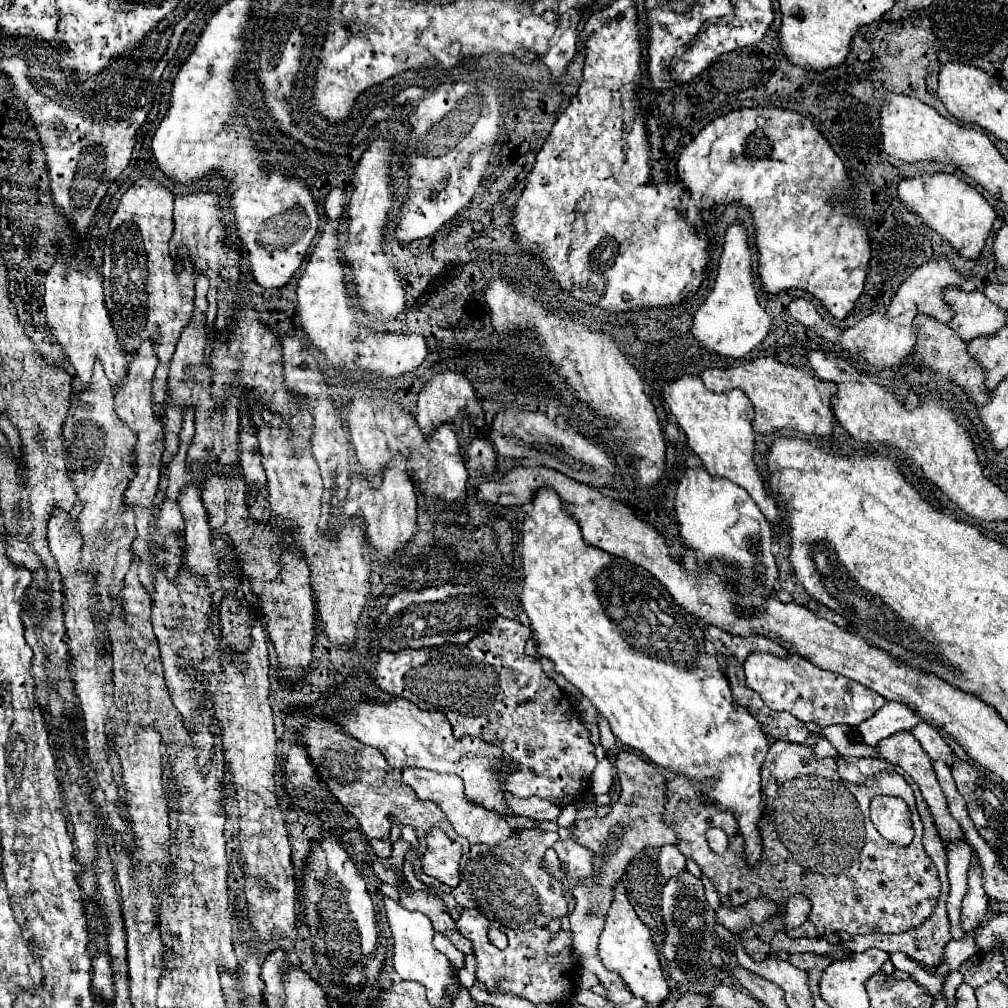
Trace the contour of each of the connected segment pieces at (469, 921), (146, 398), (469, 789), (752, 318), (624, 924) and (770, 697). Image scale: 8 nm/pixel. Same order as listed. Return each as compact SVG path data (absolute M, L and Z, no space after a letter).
M474 908L464 910L460 920L456 922L460 934L474 942L474 954L478 960L476 978L482 980L492 994L504 992L504 994L528 998L534 1004L562 1004L562 1000L574 994L576 972L580 966L572 944L572 932L560 930L556 936L552 936L546 926L534 928L530 932L506 928L506 936L510 944L506 950L498 950L494 944L490 944L486 936L490 924L492 922Z
M146 340L134 354L130 354L130 364L128 364L128 372L126 372L126 380L122 384L116 386L114 390L114 400L116 400L116 412L118 416L138 434L138 444L136 444L136 478L132 480L132 484L128 486L128 490L124 492L124 502L134 506L136 510L136 530L138 536L132 544L132 552L140 556L140 582L146 586L148 592L152 592L152 584L154 584L154 574L152 574L152 564L164 562L168 564L168 576L176 578L176 570L180 566L180 556L182 554L160 554L152 556L152 544L154 544L154 536L160 536L162 530L166 534L176 534L176 530L184 530L184 518L180 516L180 506L176 504L176 496L180 496L180 488L184 486L184 478L186 478L186 458L188 458L188 444L192 442L192 410L186 408L184 410L184 428L180 430L180 448L176 458L172 458L168 462L168 490L164 492L164 500L160 504L154 504L154 498L158 494L158 484L160 484L160 474L162 474L162 452L164 452L164 416L158 416L154 412L154 398L152 398L152 380L154 380L154 372L158 368L158 356L154 354L154 342Z
M396 698L390 702L374 702L362 700L350 708L342 708L330 716L330 722L354 736L358 742L378 748L390 766L394 768L426 768L434 772L452 772L464 780L466 796L484 808L496 808L500 814L512 814L506 806L502 794L504 788L496 776L496 770L506 764L506 756L500 748L480 740L466 736L462 742L454 740L452 726L442 712L424 712L416 708L416 704Z
M736 220L728 226L724 236L724 252L720 256L718 276L710 296L696 310L696 320L692 322L692 334L710 352L722 356L744 356L754 346L758 346L770 330L770 316L762 308L758 298L758 286L752 272L752 248L748 244L746 228Z
M622 880L616 882L612 890L614 890L612 906L606 914L606 926L600 934L600 944L598 944L600 960L608 970L616 970L622 976L622 980L626 982L628 990L634 996L644 998L646 1002L656 1006L662 1000L666 1000L666 996L668 996L668 984L666 984L666 978L660 968L658 952L654 950L648 928L642 924L642 920L636 916L636 912L632 908L632 904L628 902L626 888L624 888Z
M790 650L786 656L770 652L752 652L744 662L744 674L746 684L754 692L758 692L772 710L786 710L798 720L814 722L818 726L846 724L854 728L886 704L886 700L878 692L872 692L870 688L846 676L822 670L814 666L808 658Z

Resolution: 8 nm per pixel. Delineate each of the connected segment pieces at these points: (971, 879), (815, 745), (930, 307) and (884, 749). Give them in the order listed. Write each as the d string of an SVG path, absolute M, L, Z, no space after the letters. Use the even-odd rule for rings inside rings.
M974 856L970 876L968 876L968 894L964 896L962 904L962 928L966 932L972 932L982 920L988 910L988 896L982 890L982 874L978 858Z
M816 736L810 748L812 748L814 758L826 758L826 756L832 756L832 758L834 758L834 756L836 756L834 746L832 746L826 738L822 738L822 736Z
M930 260L926 264L922 264L920 268L916 268L906 280L904 284L900 284L896 296L892 298L890 306L888 306L888 316L898 316L906 310L912 310L916 308L918 312L924 312L924 314L930 314L934 316L936 320L948 324L950 318L952 318L952 308L948 308L948 304L944 304L944 290L950 286L950 284L958 284L966 290L976 290L976 284L970 280L970 278L964 278L960 272L954 270L954 264L952 260Z
M896 732L896 736L888 736L888 740L882 740L880 744L874 746L878 750L878 758L884 758L896 766L900 766L906 774L912 776L912 780L918 784L932 816L934 816L934 824L936 824L936 830L940 834L940 838L946 842L946 840L956 840L956 838L962 838L962 830L960 826L956 824L956 820L952 820L952 816L948 814L948 806L946 806L946 798L942 794L942 788L936 780L936 774L934 774L934 768L932 768L932 760L930 756L922 750L922 746L918 744L918 740L914 736L910 736L910 732Z

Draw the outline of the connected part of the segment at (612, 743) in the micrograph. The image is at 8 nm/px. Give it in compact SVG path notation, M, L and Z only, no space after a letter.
M598 716L598 728L600 728L600 746L610 752L616 748L616 736L612 736L612 730L608 728L608 720Z

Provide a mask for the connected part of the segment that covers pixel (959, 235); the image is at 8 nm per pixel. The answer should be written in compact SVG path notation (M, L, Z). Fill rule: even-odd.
M924 172L920 176L902 178L898 184L898 198L912 212L916 212L932 230L944 236L962 256L980 256L990 228L996 220L996 212L974 186L948 172Z

